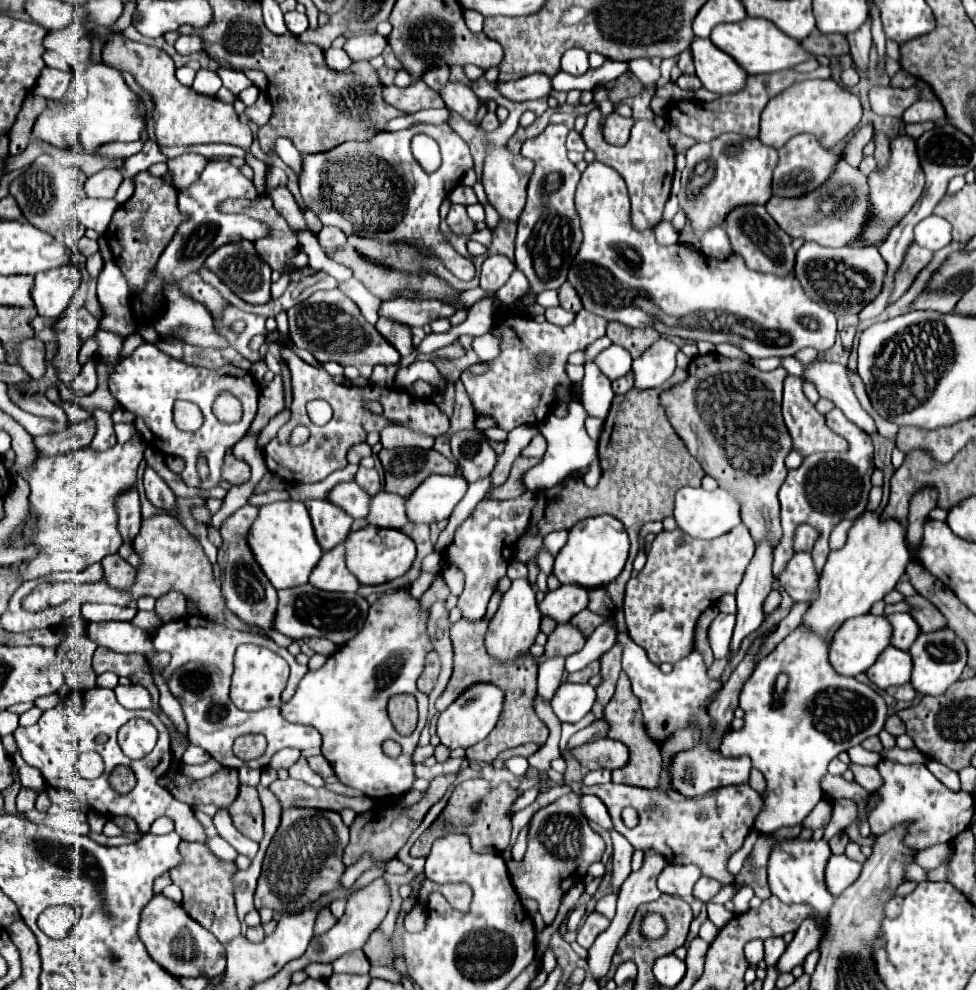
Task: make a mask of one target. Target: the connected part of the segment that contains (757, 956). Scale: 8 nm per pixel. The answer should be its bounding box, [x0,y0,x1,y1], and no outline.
[745,943,763,965]

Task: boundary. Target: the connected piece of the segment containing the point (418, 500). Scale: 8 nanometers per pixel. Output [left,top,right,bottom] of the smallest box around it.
[405,475,467,525]

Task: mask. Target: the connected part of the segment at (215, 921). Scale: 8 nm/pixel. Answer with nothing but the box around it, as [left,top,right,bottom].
[171,841,241,945]

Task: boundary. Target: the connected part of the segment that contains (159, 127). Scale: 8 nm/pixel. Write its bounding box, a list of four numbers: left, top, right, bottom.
[91,27,253,149]

